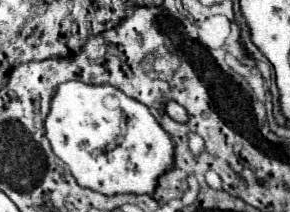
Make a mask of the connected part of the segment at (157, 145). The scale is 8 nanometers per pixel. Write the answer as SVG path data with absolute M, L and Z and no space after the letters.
M66 81L58 85L50 113L46 117L46 135L56 157L66 163L76 183L102 195L154 193L158 179L172 169L174 143L168 133L160 127L146 105L126 97L120 89L110 85L86 85L80 81Z

